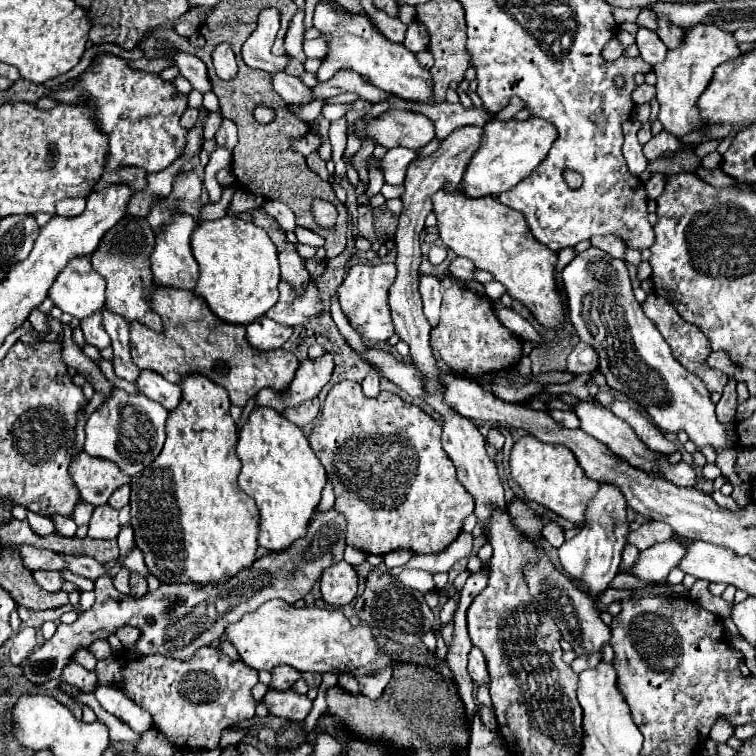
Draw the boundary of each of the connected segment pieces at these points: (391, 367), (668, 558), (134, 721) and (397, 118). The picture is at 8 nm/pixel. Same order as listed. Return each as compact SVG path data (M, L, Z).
M369 348L363 358L369 364L377 364L381 368L381 374L389 380L393 380L403 392L407 392L413 398L423 398L423 382L421 382L421 374L417 372L417 368L411 362L397 362L391 354L377 350L377 348Z
M673 536L665 542L657 542L651 548L643 550L639 554L637 564L631 568L631 574L643 580L663 582L669 570L681 562L681 556L685 556L685 542Z
M99 686L95 690L97 702L113 716L117 716L123 724L127 724L133 732L143 734L153 728L151 714L143 708L139 708L133 700L129 700L121 690L111 686Z
M389 110L369 122L363 122L359 118L357 132L361 136L369 134L375 142L387 148L405 146L419 150L435 138L433 122L423 114L407 112L407 110Z

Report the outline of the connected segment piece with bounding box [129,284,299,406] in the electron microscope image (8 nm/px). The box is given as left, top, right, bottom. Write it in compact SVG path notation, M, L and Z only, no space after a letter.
M153 284L147 302L161 316L163 332L157 334L139 322L129 322L131 356L141 370L159 372L173 384L179 382L183 374L201 372L227 390L231 404L245 406L245 402L265 386L285 390L293 380L295 368L299 368L297 358L283 348L269 352L251 348L245 340L245 326L219 320L195 292Z

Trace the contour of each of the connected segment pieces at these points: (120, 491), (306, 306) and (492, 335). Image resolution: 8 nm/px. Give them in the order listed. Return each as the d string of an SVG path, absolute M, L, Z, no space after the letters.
M125 484L125 486L121 486L121 488L117 488L117 492L113 492L113 496L109 498L109 506L113 506L113 508L123 508L123 506L127 506L127 502L129 502L129 486Z
M279 282L279 300L277 304L267 312L267 318L285 324L285 326L299 326L307 318L321 312L319 292L313 284L307 284L307 290L303 296L297 296L293 288L287 282Z
M441 280L443 304L441 320L431 330L431 344L439 352L441 360L459 376L481 378L497 372L499 368L515 366L521 358L521 340L515 338L493 314L493 308L479 294L457 286L451 280Z

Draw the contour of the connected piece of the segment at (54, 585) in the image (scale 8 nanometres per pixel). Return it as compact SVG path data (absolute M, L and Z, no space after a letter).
M37 570L37 572L33 572L33 576L35 576L35 582L37 582L43 590L47 590L47 592L59 592L61 586L63 586L63 582L65 582L61 572Z

